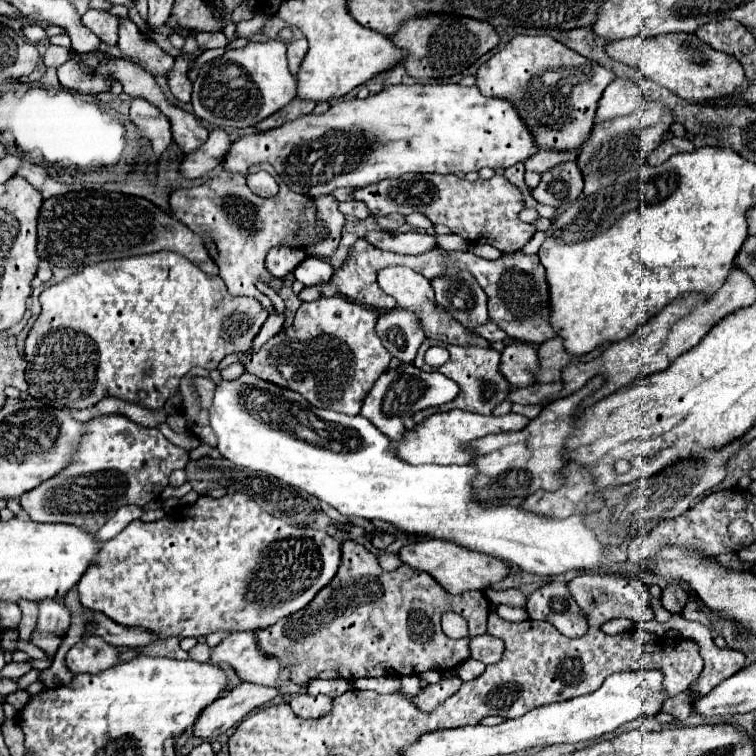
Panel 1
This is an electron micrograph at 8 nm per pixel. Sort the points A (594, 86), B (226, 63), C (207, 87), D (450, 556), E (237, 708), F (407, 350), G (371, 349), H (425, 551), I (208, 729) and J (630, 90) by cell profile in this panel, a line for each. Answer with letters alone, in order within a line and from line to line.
A
B C
D H
E I
F
G
J

